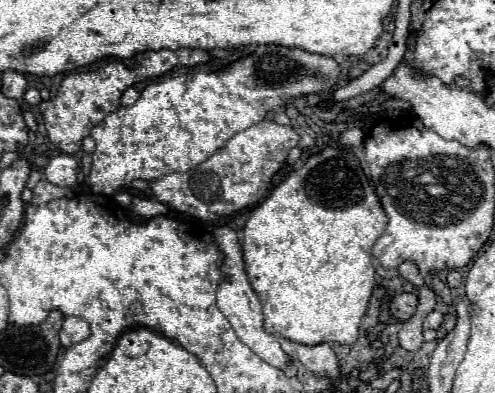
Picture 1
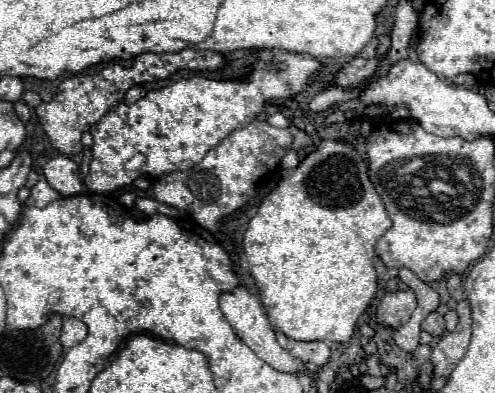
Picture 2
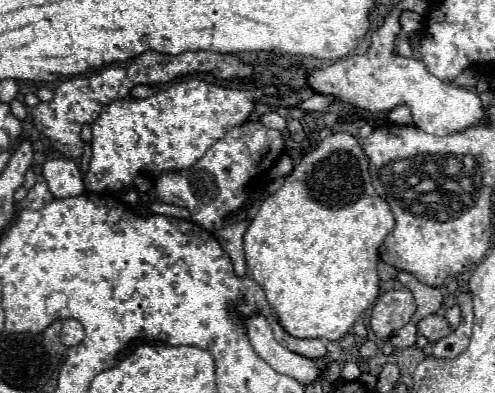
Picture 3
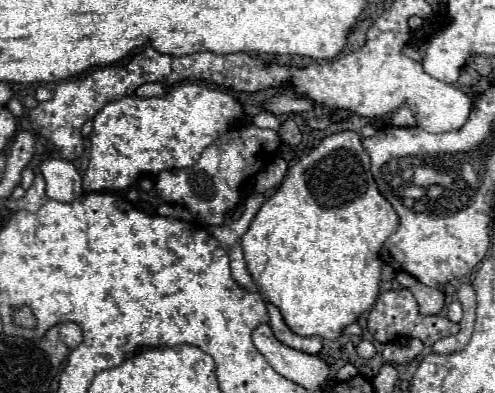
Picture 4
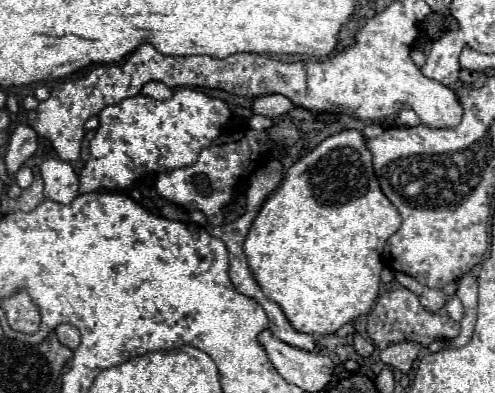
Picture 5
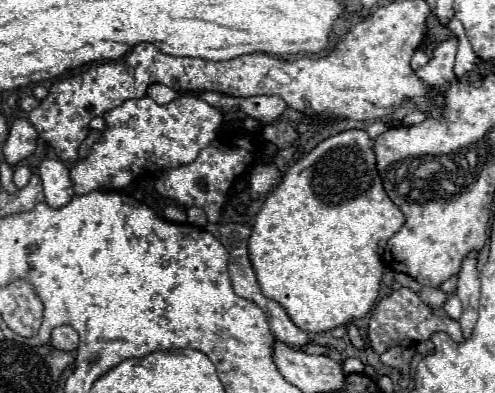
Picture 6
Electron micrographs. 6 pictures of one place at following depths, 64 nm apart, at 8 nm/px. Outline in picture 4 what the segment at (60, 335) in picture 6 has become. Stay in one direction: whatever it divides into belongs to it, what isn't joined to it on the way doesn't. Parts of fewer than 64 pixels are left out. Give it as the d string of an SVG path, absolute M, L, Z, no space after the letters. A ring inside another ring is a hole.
M62 322L60 324L60 340L72 350L82 342L82 330L74 322Z

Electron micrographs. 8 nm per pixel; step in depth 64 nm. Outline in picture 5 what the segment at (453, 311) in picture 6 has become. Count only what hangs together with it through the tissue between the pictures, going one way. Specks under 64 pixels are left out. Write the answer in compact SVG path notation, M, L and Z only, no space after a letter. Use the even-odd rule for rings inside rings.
M456 296L448 300L448 304L446 304L446 312L448 312L448 316L450 316L452 320L456 320L456 322L462 320L462 304L460 304L460 300L458 300Z

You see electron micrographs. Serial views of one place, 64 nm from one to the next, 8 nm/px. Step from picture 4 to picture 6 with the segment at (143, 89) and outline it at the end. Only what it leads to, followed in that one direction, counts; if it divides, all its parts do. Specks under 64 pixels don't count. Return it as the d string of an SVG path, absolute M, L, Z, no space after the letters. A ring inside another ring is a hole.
M152 84L152 86L148 86L148 92L146 92L146 94L148 94L154 102L158 102L158 104L168 104L168 102L172 102L174 98L180 96L176 90L172 90L172 88L164 86L164 84Z

